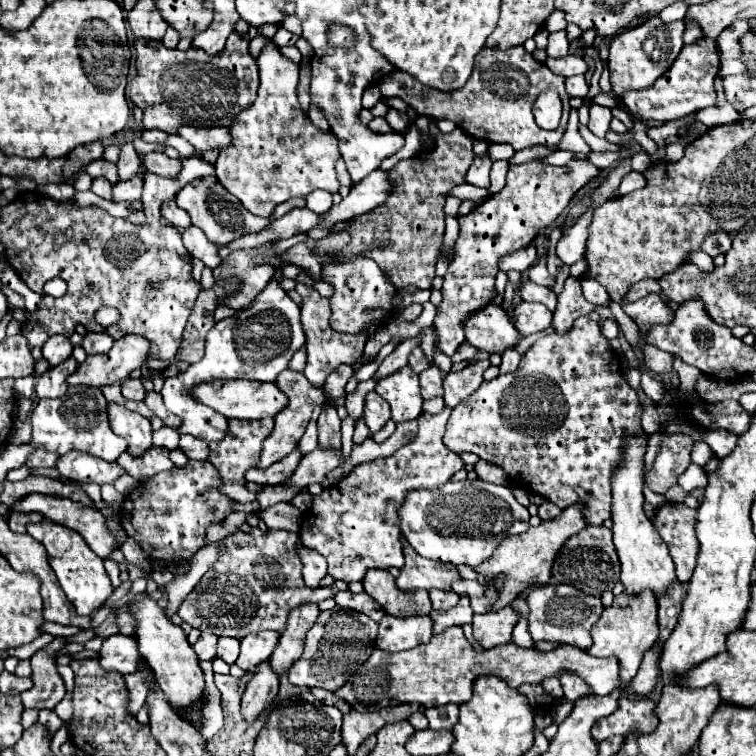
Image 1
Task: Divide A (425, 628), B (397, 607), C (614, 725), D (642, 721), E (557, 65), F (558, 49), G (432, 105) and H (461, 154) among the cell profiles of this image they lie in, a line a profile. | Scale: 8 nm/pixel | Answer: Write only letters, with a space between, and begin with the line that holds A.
A
B
C D
E
F
G
H

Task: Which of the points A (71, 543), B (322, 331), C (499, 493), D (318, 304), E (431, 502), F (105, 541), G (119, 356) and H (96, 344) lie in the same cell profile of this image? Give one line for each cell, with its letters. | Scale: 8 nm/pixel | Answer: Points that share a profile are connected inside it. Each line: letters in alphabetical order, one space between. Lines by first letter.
A
B D
C E
F
G
H

